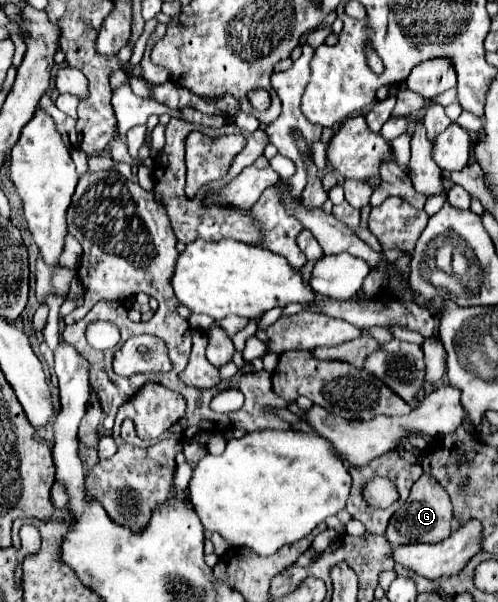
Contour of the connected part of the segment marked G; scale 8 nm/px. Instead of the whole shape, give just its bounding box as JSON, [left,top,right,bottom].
[384,473,452,547]

